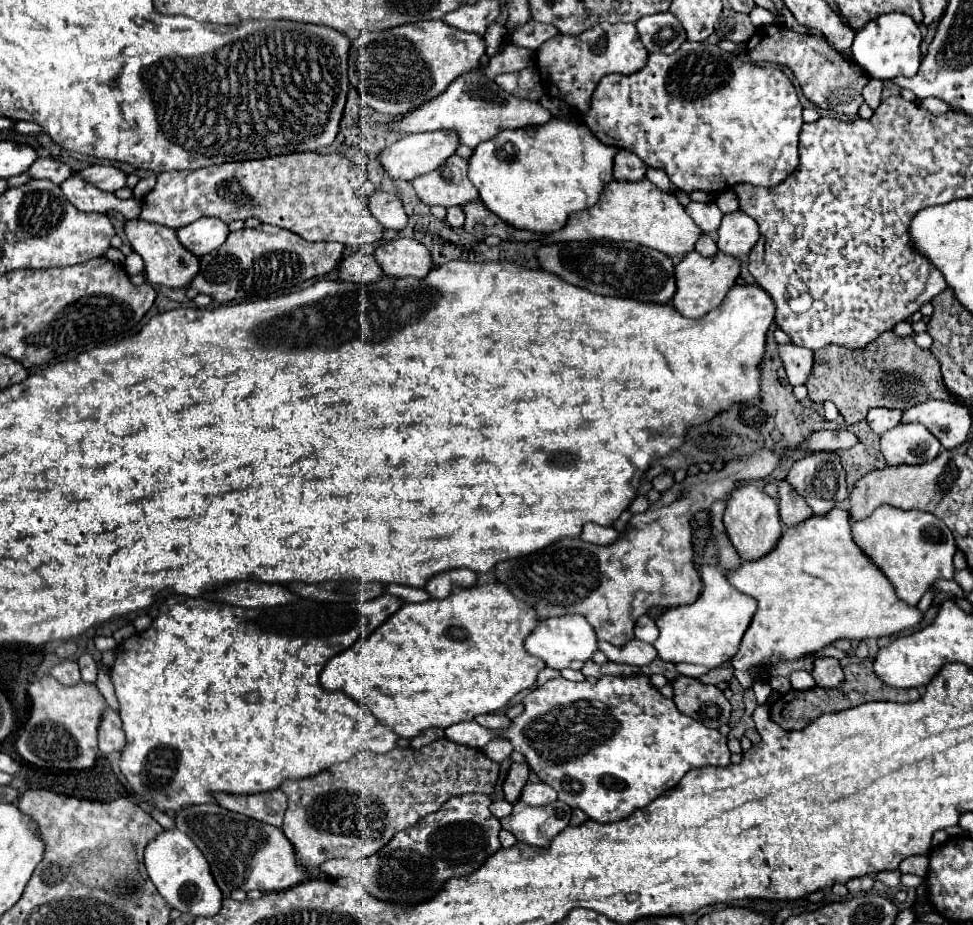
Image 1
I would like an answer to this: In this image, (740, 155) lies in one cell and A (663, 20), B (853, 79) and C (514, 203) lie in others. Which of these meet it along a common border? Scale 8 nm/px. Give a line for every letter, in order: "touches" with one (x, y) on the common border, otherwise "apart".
A: touches (668, 54)
B: touches (759, 63)
C: touches (596, 136)

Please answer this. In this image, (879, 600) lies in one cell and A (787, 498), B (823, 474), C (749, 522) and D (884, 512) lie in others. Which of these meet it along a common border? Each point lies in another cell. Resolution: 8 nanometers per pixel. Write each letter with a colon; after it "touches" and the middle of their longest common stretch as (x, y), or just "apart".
A: touches (799, 523)
B: touches (828, 511)
C: touches (769, 552)
D: touches (878, 568)

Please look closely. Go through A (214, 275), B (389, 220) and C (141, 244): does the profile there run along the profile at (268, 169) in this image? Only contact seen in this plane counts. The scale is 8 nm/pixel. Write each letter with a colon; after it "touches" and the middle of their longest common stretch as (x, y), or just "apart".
A: touches (301, 236)
B: touches (372, 212)
C: touches (157, 223)

